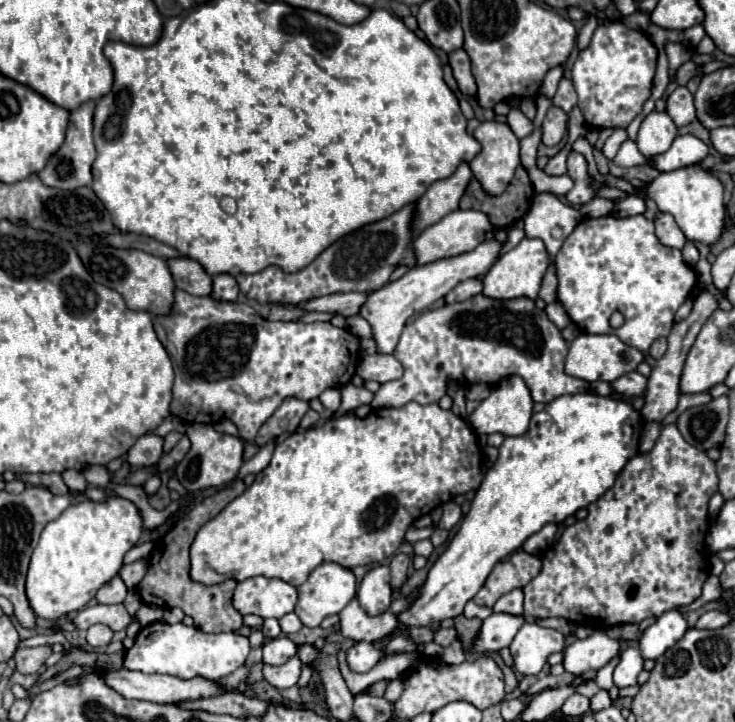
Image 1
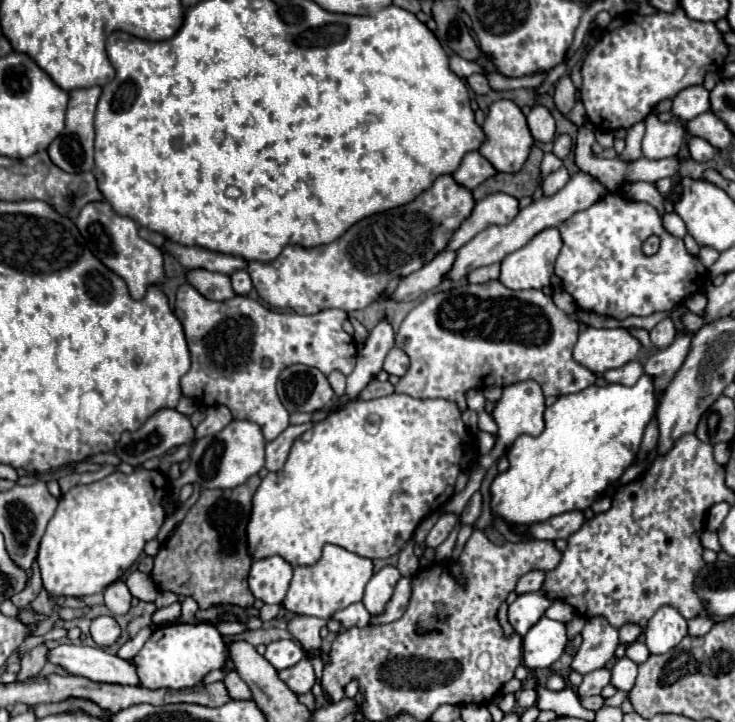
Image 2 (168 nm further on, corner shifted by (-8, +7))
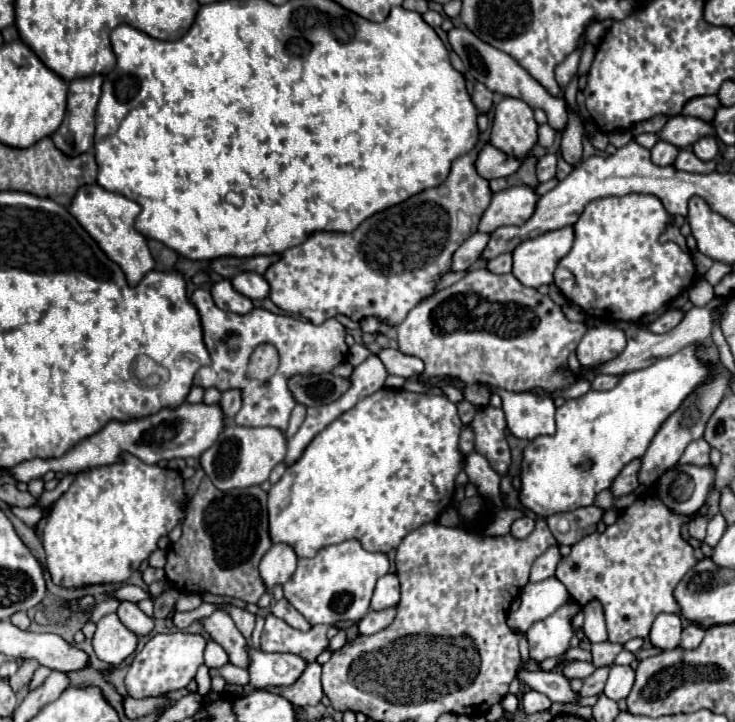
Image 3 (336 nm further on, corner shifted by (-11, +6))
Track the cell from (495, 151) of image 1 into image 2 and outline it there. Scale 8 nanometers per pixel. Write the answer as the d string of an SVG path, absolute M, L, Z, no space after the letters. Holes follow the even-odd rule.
M498 100L490 106L490 112L486 116L486 122L484 122L484 134L488 136L488 140L480 146L480 154L498 170L498 172L514 172L514 166L516 166L516 172L524 166L528 154L530 154L530 148L534 144L534 138L526 126L526 118L524 114L520 112L520 108L512 102L512 100Z

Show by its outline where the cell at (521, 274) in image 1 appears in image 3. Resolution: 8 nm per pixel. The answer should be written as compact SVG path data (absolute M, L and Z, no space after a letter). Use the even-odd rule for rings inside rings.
M563 227L521 241L513 251L513 275L535 289L553 283L553 271L573 247L573 239L573 227Z

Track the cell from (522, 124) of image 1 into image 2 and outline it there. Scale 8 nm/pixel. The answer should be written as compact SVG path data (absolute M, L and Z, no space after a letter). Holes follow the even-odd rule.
M536 106L530 110L528 127L538 142L552 142L556 135L555 120L546 106Z

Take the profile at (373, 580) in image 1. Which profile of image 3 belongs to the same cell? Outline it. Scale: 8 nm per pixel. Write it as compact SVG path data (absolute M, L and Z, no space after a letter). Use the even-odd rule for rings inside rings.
M387 573L377 581L371 609L383 611L387 607L397 607L397 603L399 603L399 579L395 573Z

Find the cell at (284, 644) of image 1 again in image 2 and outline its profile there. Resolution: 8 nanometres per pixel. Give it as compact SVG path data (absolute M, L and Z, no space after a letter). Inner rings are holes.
M274 640L266 646L264 658L276 670L284 670L284 668L290 668L296 662L300 662L300 658L304 658L304 652L294 640Z

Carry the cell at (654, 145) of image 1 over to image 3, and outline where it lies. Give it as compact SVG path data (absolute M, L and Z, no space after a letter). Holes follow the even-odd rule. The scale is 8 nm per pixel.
M657 141L655 147L651 149L651 159L655 165L667 167L667 165L673 165L673 161L677 159L677 153L679 153L679 149L675 145L665 143L665 141Z

